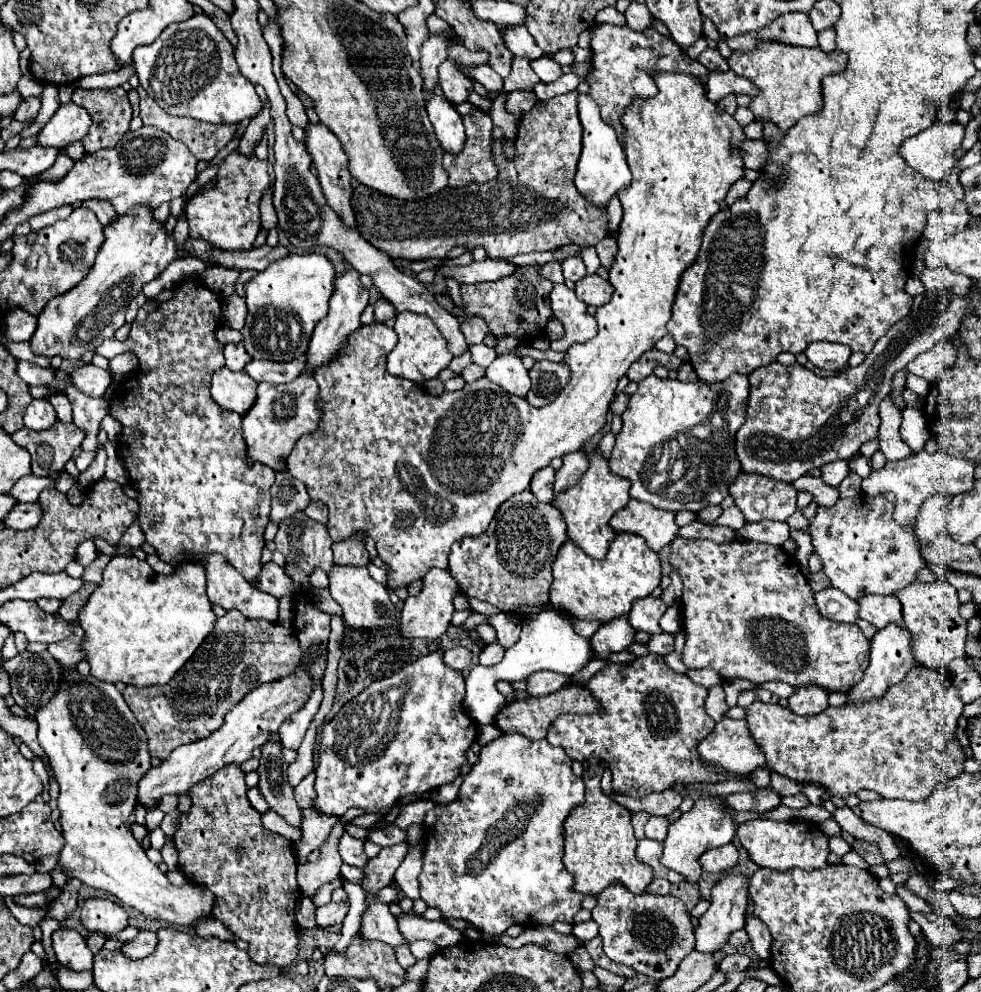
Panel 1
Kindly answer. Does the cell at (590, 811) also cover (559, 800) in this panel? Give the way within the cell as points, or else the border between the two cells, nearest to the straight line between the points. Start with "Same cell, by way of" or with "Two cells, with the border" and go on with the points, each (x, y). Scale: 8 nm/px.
Two cells, with the border (582, 778), (585, 785), (584, 802), (575, 809), (572, 809), (571, 813), (568, 813), (563, 826), (563, 862), (565, 868), (574, 876), (573, 889)

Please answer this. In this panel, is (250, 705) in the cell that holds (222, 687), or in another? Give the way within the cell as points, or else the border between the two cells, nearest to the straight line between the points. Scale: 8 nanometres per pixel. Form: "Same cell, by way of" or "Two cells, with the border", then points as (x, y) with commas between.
Two cells, with the border (224, 721), (225, 714), (234, 705), (240, 703), (249, 692), (252, 692), (252, 689), (268, 684)

